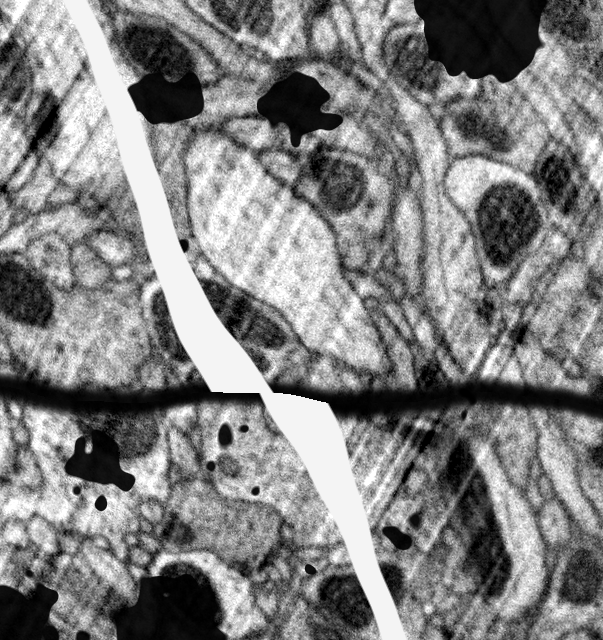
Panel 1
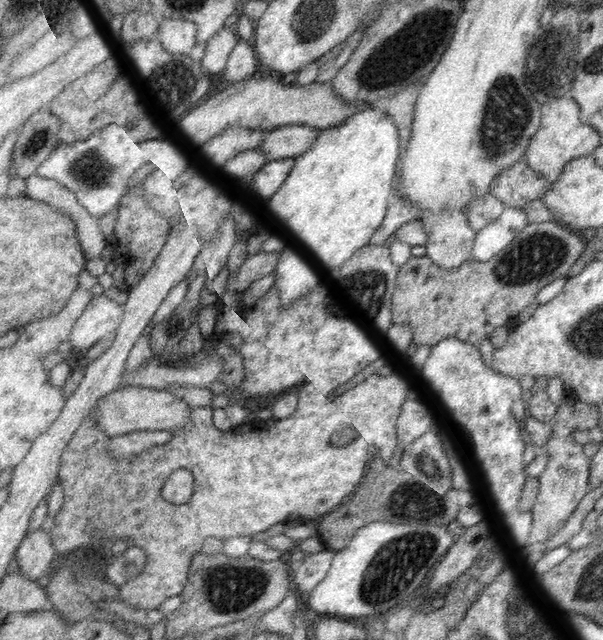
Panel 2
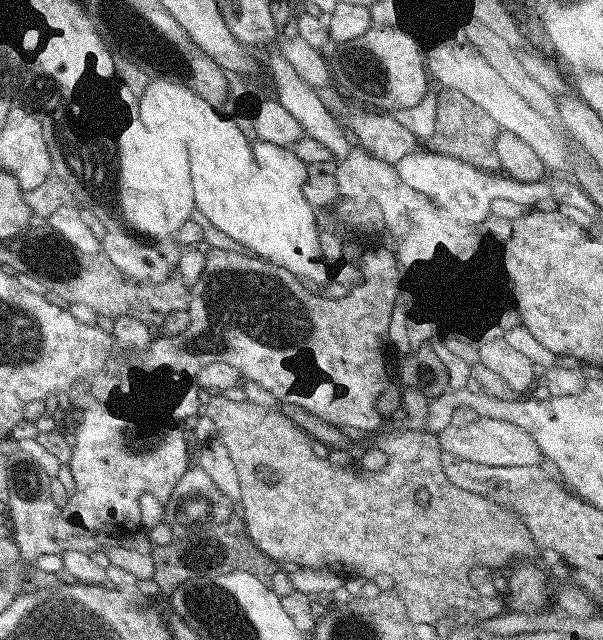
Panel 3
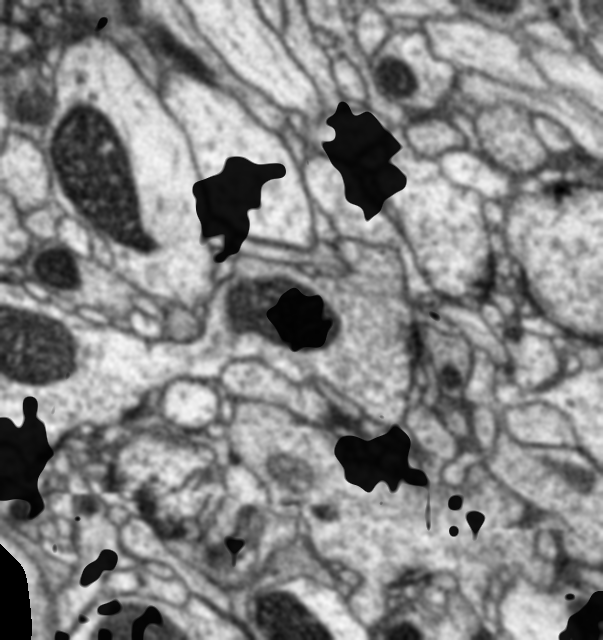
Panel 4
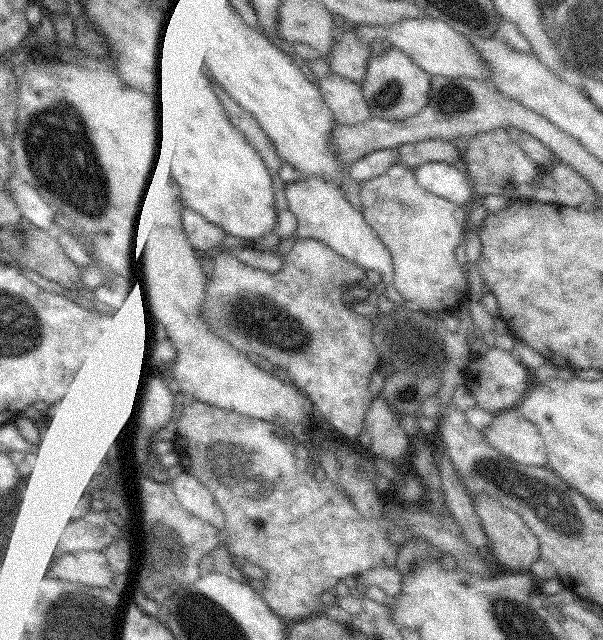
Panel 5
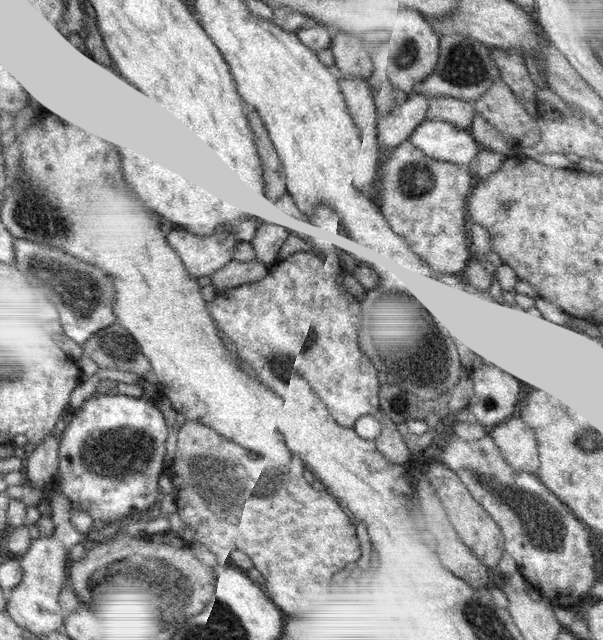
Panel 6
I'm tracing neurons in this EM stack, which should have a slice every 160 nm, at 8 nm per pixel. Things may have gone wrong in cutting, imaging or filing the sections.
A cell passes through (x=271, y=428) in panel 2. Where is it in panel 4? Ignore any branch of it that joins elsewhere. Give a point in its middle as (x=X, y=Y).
(x=392, y=529)

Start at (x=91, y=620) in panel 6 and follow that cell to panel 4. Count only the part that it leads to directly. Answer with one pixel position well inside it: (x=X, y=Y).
(x=175, y=592)

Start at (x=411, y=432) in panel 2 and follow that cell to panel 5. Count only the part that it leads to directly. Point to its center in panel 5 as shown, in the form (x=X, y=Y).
(x=190, y=492)

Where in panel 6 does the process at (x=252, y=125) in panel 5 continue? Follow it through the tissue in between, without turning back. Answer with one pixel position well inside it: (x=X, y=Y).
(x=275, y=183)

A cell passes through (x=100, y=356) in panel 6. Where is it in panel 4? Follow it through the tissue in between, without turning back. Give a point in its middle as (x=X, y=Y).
(x=182, y=326)

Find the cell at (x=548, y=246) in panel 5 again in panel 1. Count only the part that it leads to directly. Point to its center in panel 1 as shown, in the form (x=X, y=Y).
(x=573, y=325)

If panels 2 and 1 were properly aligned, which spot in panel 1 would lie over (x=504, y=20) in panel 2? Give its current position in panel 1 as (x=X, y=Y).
(x=53, y=33)

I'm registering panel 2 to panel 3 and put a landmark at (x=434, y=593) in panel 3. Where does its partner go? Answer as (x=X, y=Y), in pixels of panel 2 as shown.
(x=167, y=564)

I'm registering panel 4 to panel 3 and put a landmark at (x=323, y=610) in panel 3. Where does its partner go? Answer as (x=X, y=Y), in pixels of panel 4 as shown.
(x=389, y=609)

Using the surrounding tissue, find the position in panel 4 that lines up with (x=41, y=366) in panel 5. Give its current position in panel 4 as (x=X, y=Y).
(x=81, y=390)

